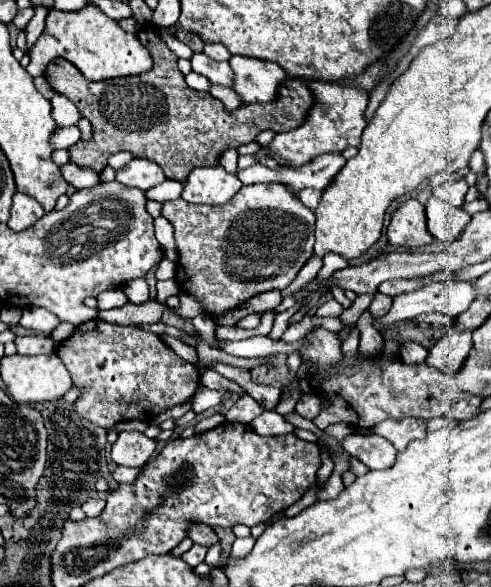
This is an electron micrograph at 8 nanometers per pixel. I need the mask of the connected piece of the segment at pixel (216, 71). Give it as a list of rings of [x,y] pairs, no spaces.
[[[193,52],[191,64],[193,64],[193,70],[195,72],[207,76],[213,84],[231,86],[233,74],[231,74],[229,62],[217,62],[213,58],[207,58],[207,54],[203,54],[203,52]]]

